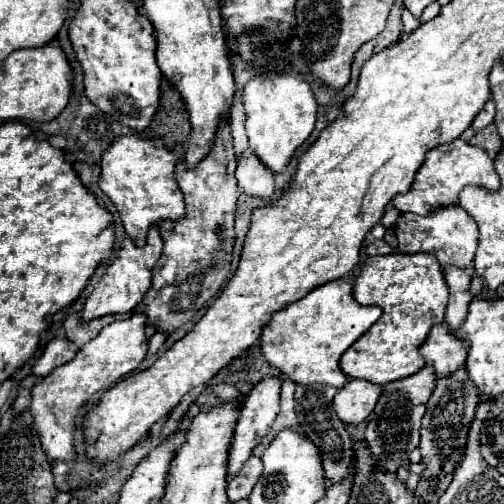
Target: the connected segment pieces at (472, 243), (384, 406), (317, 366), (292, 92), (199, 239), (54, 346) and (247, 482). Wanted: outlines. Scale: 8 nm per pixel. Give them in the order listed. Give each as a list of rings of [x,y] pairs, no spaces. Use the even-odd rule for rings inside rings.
[[[444,207],[444,211],[420,217],[412,213],[402,213],[396,223],[396,239],[400,253],[432,253],[440,261],[442,267],[454,265],[460,269],[468,269],[474,261],[476,253],[476,223],[462,207]]]
[[[424,367],[416,375],[392,381],[382,385],[382,395],[376,403],[376,409],[370,415],[370,421],[364,431],[366,447],[374,459],[374,467],[382,469],[384,473],[394,475],[402,463],[408,461],[410,451],[418,447],[420,441],[420,419],[426,411],[426,403],[434,391],[436,381],[432,379],[432,371]]]
[[[330,281],[316,287],[288,309],[276,313],[262,329],[260,347],[266,361],[296,385],[330,385],[342,389],[348,383],[348,377],[340,369],[342,353],[358,341],[380,315],[380,307],[360,305],[352,299],[350,283]]]
[[[276,73],[252,77],[242,87],[242,105],[246,113],[248,147],[274,175],[282,173],[294,151],[310,137],[316,121],[316,99],[310,85],[296,73]]]
[[[224,119],[216,133],[214,151],[194,169],[186,169],[184,165],[176,167],[176,183],[184,193],[186,217],[182,221],[164,221],[158,225],[164,249],[154,267],[152,287],[138,303],[138,311],[148,317],[146,323],[154,325],[158,333],[170,335],[182,329],[206,307],[208,299],[214,301],[228,283],[228,259],[232,259],[234,245],[234,211],[240,195],[234,179],[236,165],[238,159],[234,155],[228,119]],[[164,265],[176,265],[176,275],[162,275]]]
[[[52,339],[44,353],[40,355],[40,359],[34,363],[32,367],[32,375],[36,377],[46,377],[52,369],[68,363],[74,355],[76,355],[76,347],[72,347],[72,343],[68,343],[68,339]]]
[[[250,457],[248,463],[244,465],[244,471],[232,479],[228,483],[228,499],[234,503],[234,501],[240,501],[240,499],[246,499],[250,495],[250,491],[254,489],[256,481],[258,481],[258,473],[262,471],[262,461],[258,457]]]

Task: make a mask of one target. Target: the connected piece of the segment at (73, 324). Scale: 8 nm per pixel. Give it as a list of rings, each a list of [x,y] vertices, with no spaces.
[[[116,313],[116,315],[106,315],[106,317],[100,317],[100,319],[94,319],[92,323],[80,323],[80,317],[78,315],[70,315],[66,321],[64,321],[64,329],[66,329],[66,337],[80,349],[84,347],[88,341],[92,341],[100,331],[102,327],[114,323],[116,319],[128,319],[130,315],[128,313]]]

